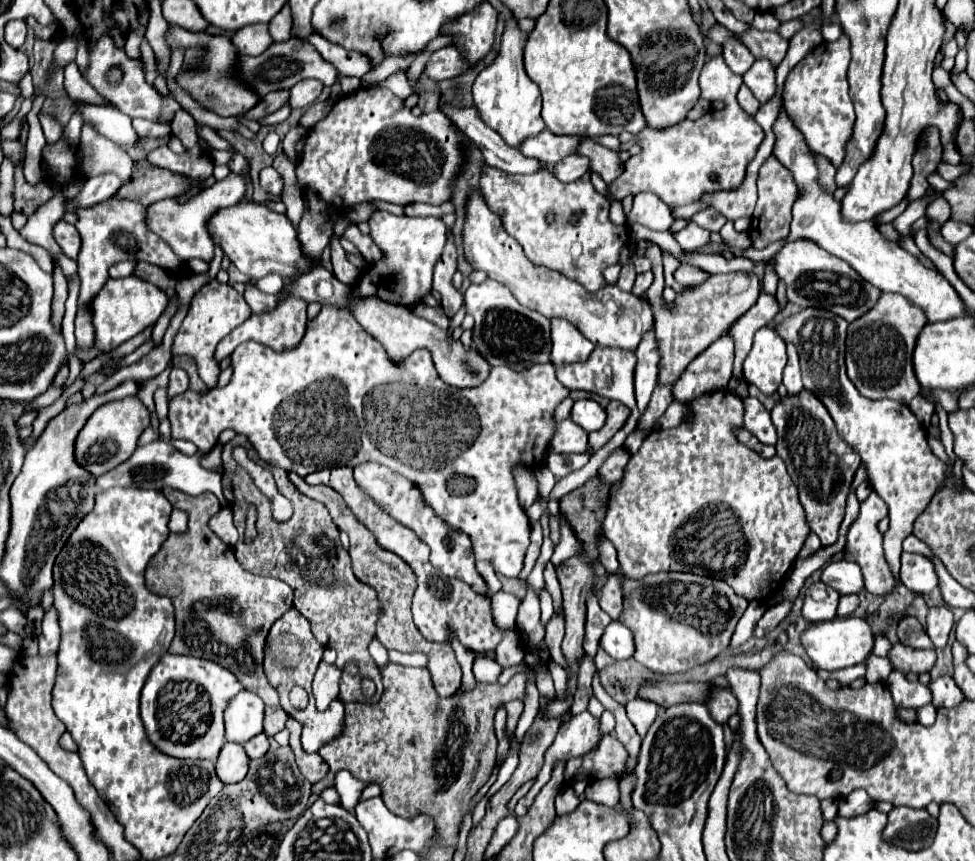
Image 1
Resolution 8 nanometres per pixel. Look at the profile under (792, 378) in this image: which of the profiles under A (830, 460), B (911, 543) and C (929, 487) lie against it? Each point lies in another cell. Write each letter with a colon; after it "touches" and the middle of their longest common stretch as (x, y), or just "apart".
A: touches (796, 392)
B: apart
C: touches (799, 362)

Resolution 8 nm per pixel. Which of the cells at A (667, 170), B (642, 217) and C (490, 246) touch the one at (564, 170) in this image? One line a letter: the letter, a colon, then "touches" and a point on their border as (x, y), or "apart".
A: apart
B: apart
C: apart

